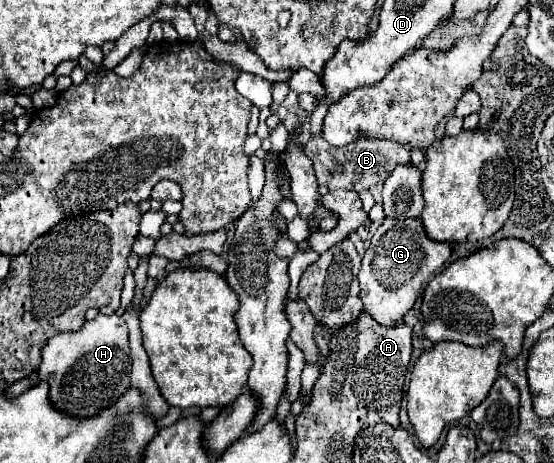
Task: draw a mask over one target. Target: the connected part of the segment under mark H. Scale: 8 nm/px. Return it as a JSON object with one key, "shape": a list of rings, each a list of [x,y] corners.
{"shape":[[[98,313],[98,317],[94,321],[86,321],[82,329],[54,335],[46,343],[42,349],[38,381],[50,383],[50,399],[54,407],[68,411],[70,415],[86,417],[114,403],[130,387],[130,369],[132,357],[124,319],[118,313]]]}

